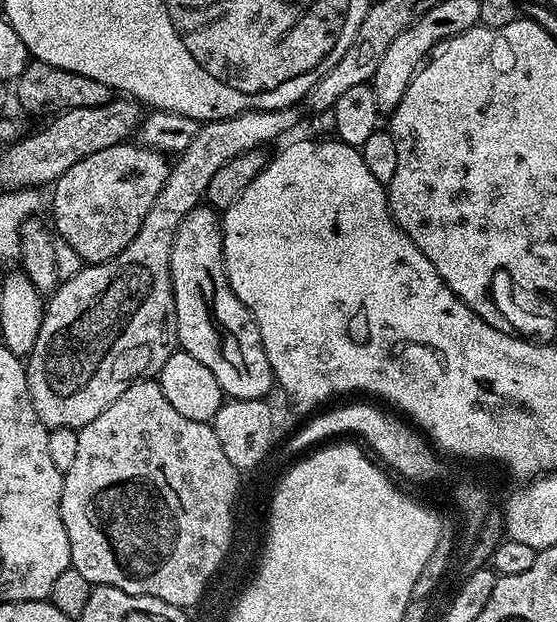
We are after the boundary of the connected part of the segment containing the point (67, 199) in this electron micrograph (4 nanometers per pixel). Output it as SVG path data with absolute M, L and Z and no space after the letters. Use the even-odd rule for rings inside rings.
M135 141L109 145L109 149L81 157L53 184L50 222L54 234L69 244L84 264L104 263L117 257L137 237L137 229L141 229L145 213L153 209L153 201L170 171L171 163L164 152Z

